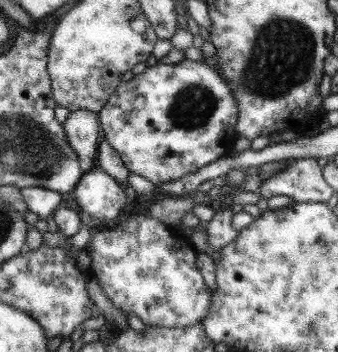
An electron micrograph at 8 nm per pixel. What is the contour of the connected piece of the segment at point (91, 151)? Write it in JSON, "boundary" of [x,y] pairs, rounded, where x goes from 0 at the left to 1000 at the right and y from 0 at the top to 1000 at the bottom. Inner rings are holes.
{"boundary":[[[269,315],[207,318],[186,349],[204,409],[243,463],[287,452],[305,401],[296,327]]]}

